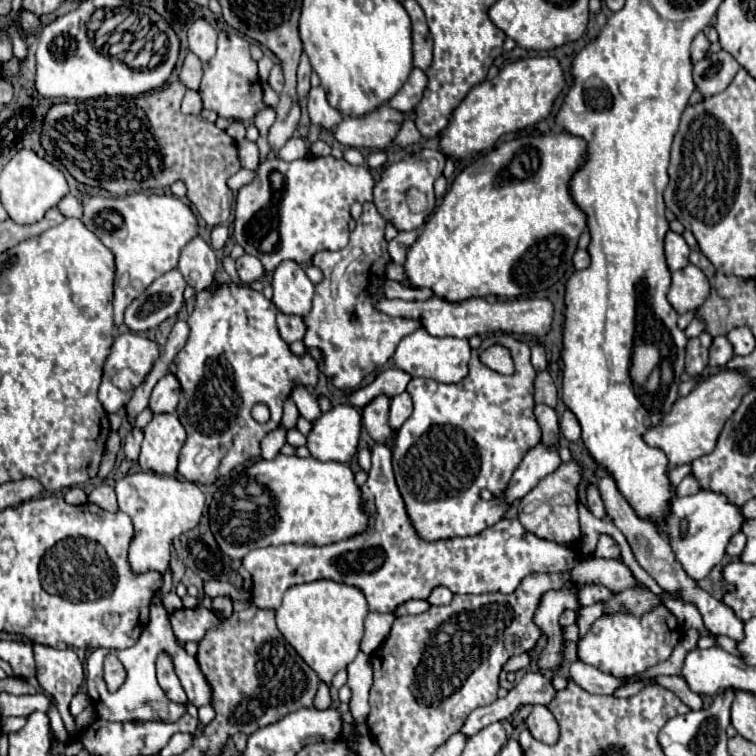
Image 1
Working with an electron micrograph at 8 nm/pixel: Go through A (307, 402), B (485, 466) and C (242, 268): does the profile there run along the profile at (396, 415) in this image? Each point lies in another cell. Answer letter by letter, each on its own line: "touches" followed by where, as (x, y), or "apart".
A: apart
B: touches (411, 412)
C: apart

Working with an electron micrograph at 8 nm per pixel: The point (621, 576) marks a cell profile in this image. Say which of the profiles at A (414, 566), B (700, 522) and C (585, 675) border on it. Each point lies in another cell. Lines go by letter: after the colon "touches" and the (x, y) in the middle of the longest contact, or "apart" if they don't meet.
A: touches (575, 565)
B: apart
C: apart

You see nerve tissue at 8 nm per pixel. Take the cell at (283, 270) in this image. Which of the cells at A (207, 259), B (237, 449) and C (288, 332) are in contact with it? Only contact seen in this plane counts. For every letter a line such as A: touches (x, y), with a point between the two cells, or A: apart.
A: apart
B: touches (274, 304)
C: touches (289, 314)

